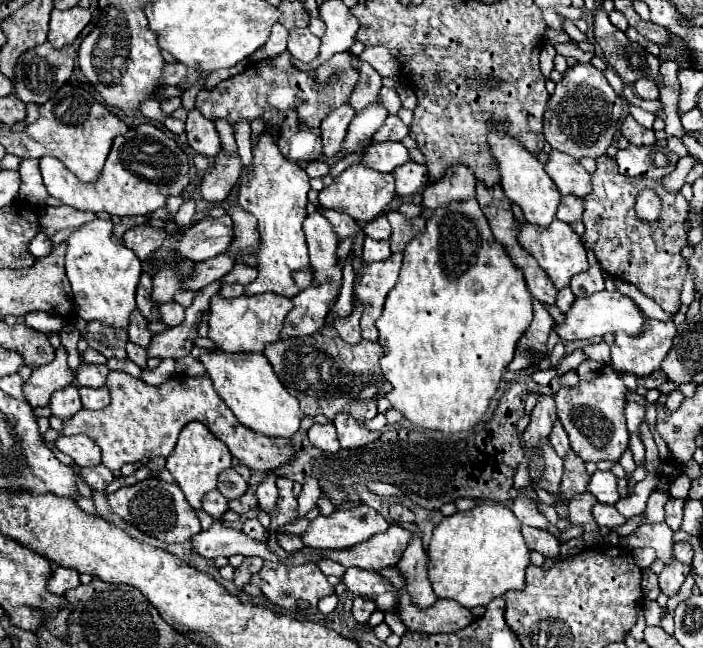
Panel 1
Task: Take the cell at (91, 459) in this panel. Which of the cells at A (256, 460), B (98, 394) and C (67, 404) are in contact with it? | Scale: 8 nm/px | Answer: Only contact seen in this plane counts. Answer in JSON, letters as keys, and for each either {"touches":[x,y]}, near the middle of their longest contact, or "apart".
{"A":{"touches":[90,438]},"B":"apart","C":"apart"}

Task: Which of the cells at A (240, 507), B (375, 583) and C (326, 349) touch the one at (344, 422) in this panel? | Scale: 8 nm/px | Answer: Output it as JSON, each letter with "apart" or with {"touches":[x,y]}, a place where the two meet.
{"A":"apart","B":"apart","C":{"touches":[349,414]}}

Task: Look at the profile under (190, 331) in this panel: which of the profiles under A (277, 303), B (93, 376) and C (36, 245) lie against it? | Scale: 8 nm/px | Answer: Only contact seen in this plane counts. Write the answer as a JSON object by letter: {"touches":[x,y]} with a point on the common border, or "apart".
{"A":{"touches":[210,299]},"B":"apart","C":"apart"}

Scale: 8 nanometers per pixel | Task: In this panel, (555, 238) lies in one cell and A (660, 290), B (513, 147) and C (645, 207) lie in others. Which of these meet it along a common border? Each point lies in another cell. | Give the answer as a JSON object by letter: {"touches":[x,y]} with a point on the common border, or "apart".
{"A":{"touches":[583,244]},"B":{"touches":[539,226]},"C":"apart"}

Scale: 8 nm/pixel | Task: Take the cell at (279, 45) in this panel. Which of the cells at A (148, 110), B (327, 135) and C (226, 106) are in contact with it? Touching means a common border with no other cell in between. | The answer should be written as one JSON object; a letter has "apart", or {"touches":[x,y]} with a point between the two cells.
{"A":"apart","B":"apart","C":{"touches":[276,55]}}

